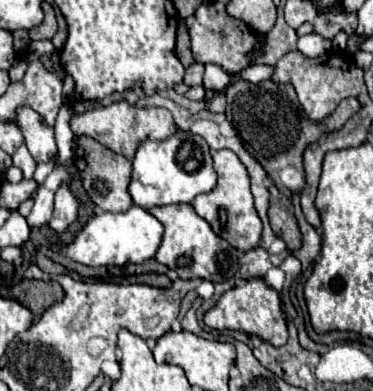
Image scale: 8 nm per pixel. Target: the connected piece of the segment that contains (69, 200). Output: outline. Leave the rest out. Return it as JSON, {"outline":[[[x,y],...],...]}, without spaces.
{"outline":[[[63,183],[59,187],[59,191],[55,193],[55,209],[53,209],[53,217],[49,221],[51,229],[55,229],[59,233],[65,231],[67,225],[71,225],[77,219],[77,207],[79,207],[79,201],[71,195],[69,185]]]}

